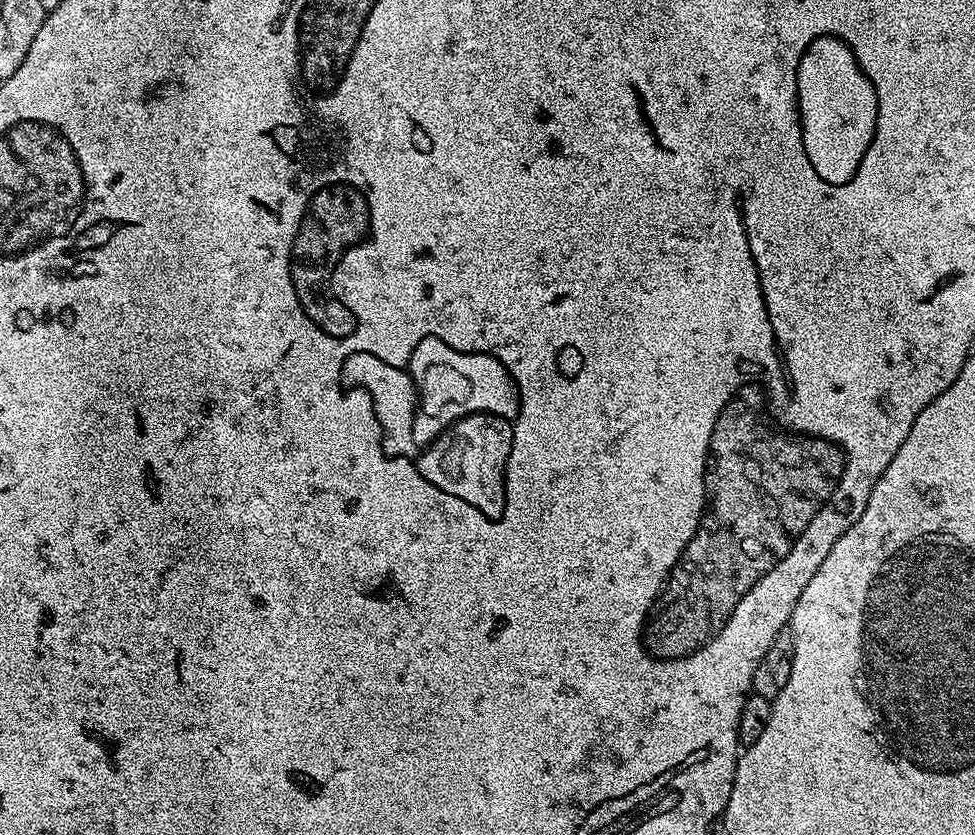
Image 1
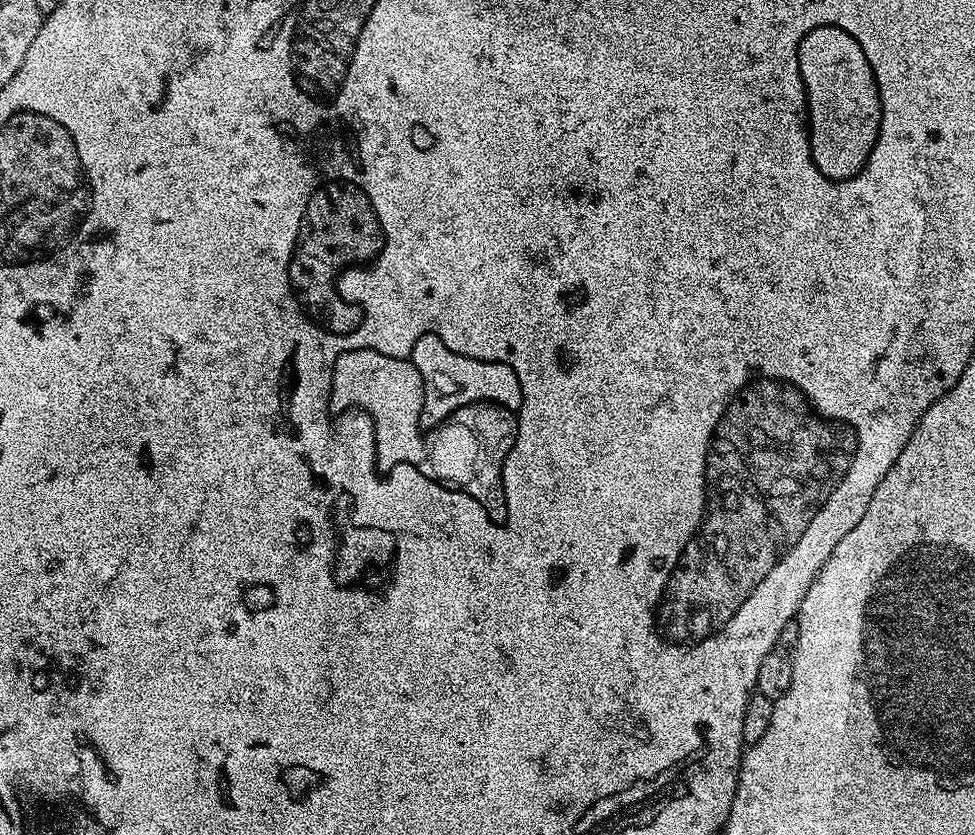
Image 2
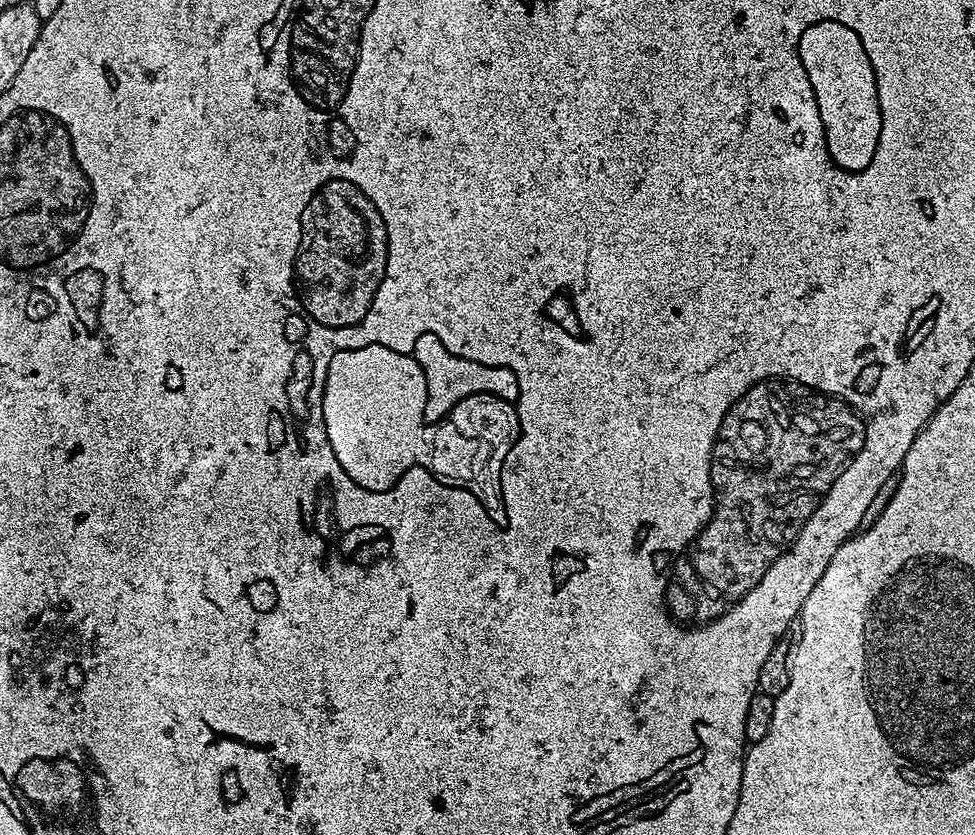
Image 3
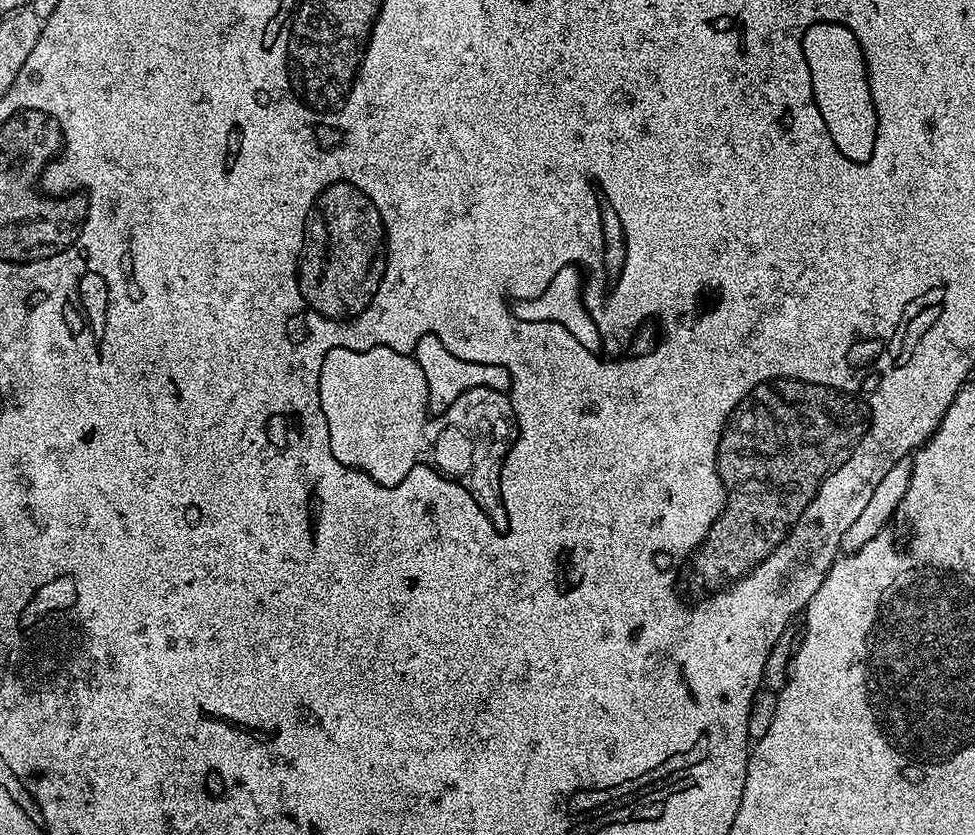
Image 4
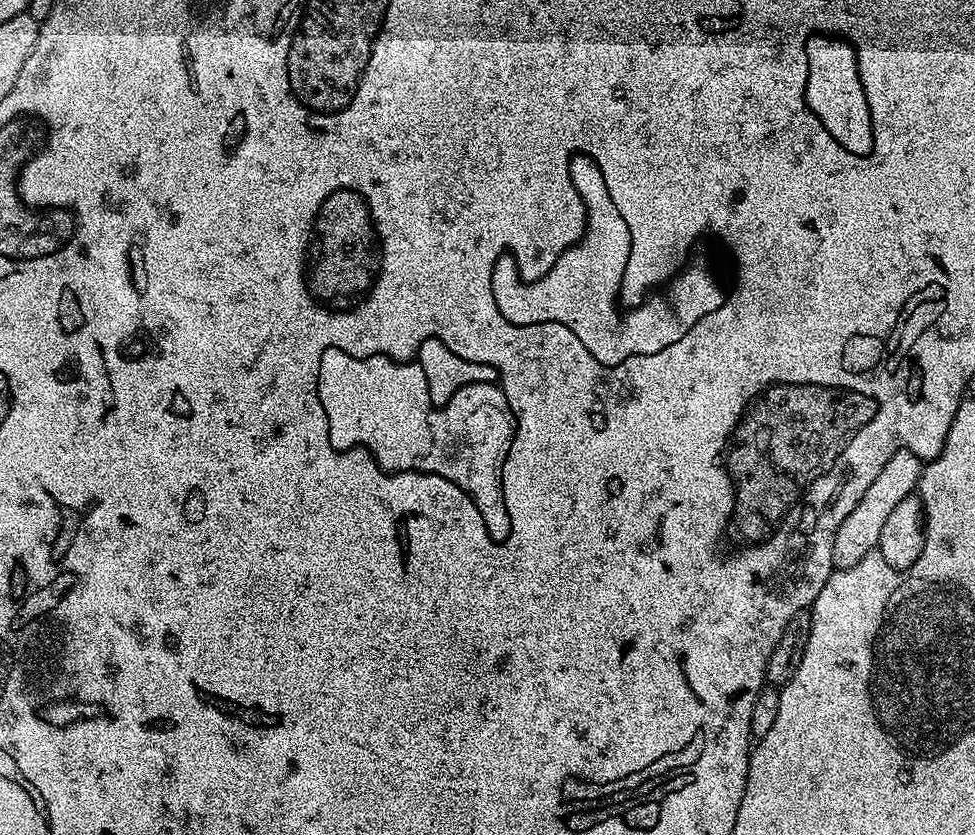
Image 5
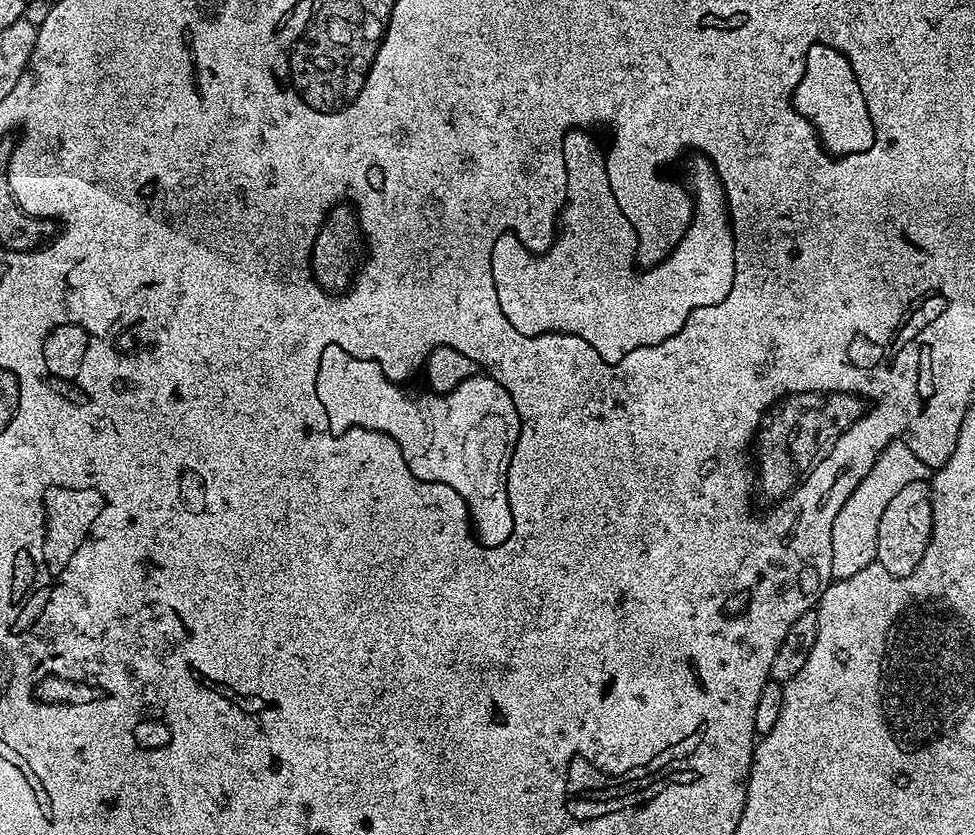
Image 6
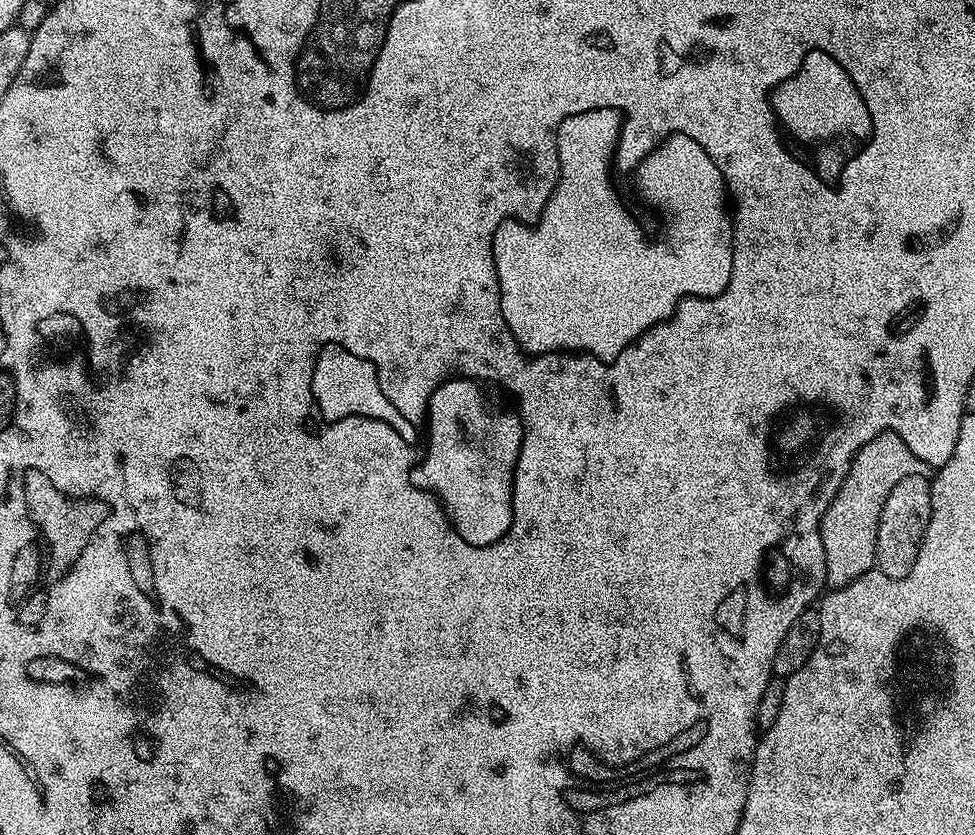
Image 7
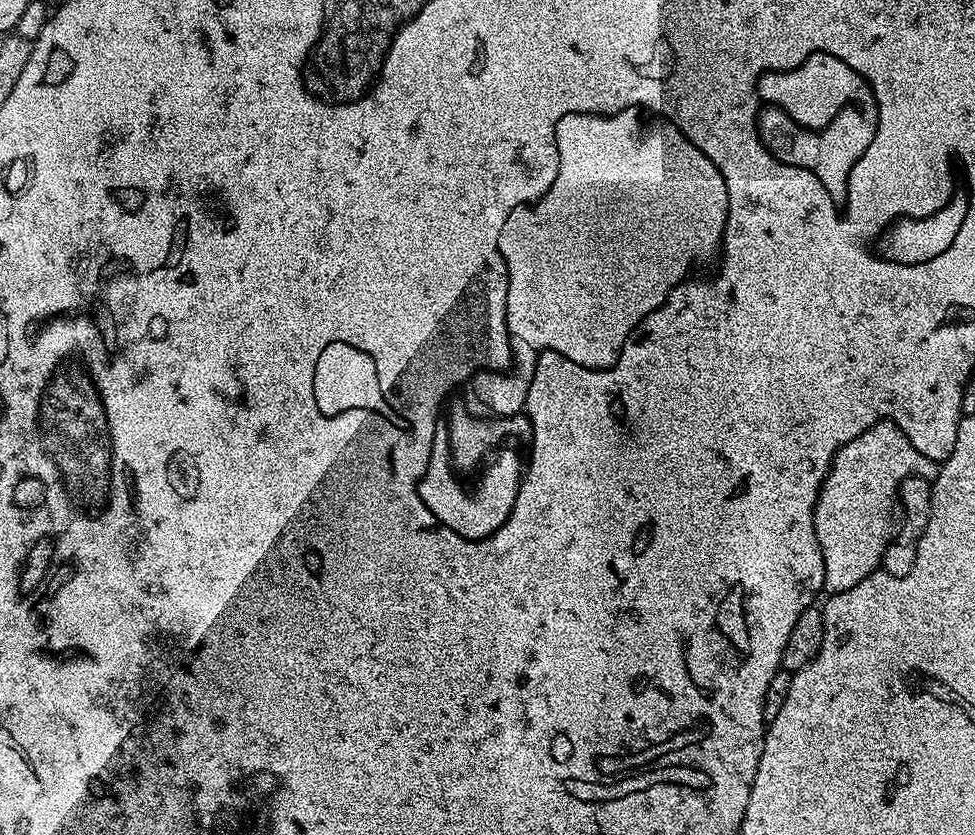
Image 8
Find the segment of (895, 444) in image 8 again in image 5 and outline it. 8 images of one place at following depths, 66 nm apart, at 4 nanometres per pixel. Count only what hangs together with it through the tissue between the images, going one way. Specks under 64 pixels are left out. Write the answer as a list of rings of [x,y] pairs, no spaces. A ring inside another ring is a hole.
[[[906,448],[898,449],[890,458],[890,462],[886,462],[886,466],[882,466],[882,474],[878,474],[878,478],[874,478],[874,482],[870,482],[870,490],[866,490],[866,494],[862,494],[858,506],[854,506],[854,510],[850,510],[850,514],[846,514],[842,526],[838,526],[838,530],[834,534],[832,562],[836,568],[858,566],[858,562],[862,562],[862,558],[866,558],[866,554],[877,551],[879,535],[886,518],[893,513],[898,502],[917,491],[921,471],[922,461]]]

